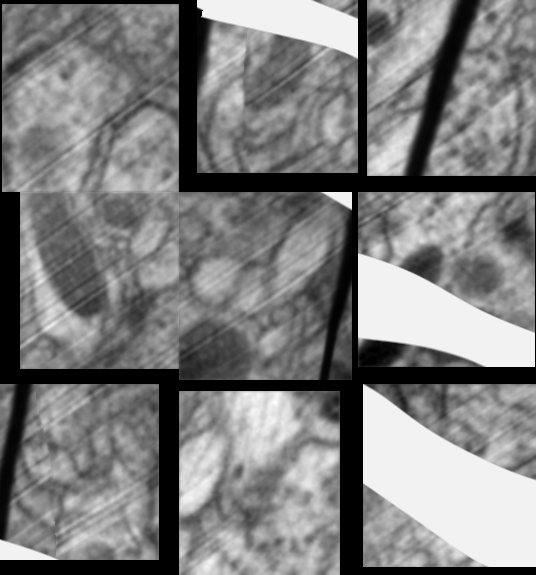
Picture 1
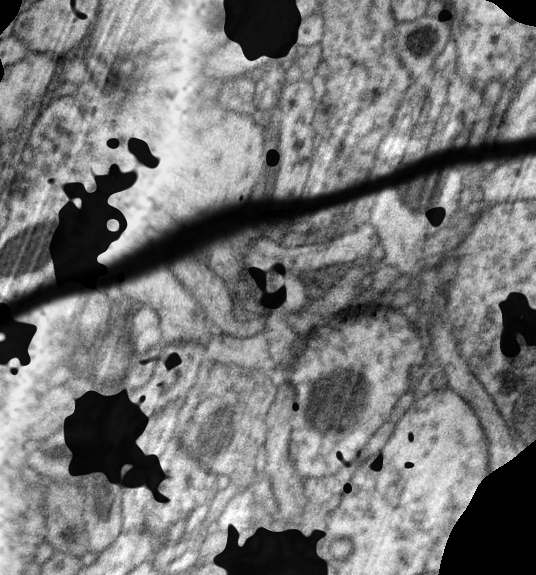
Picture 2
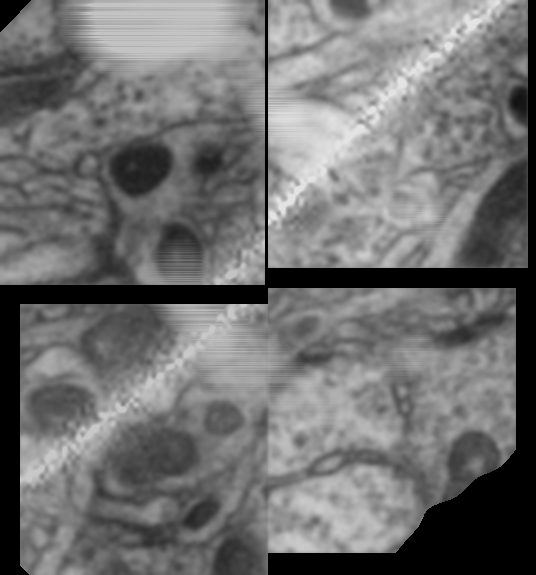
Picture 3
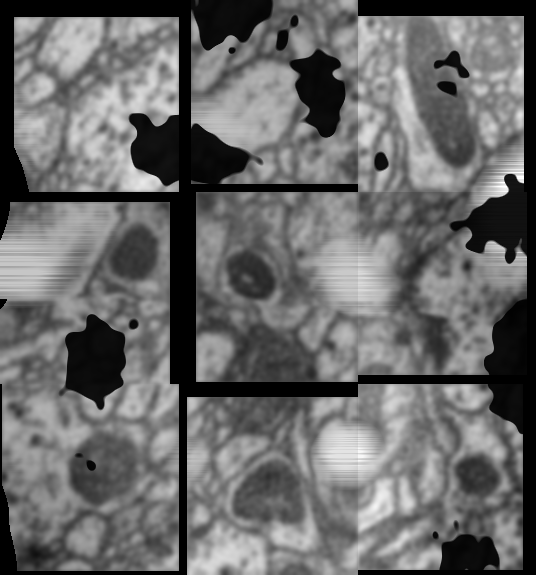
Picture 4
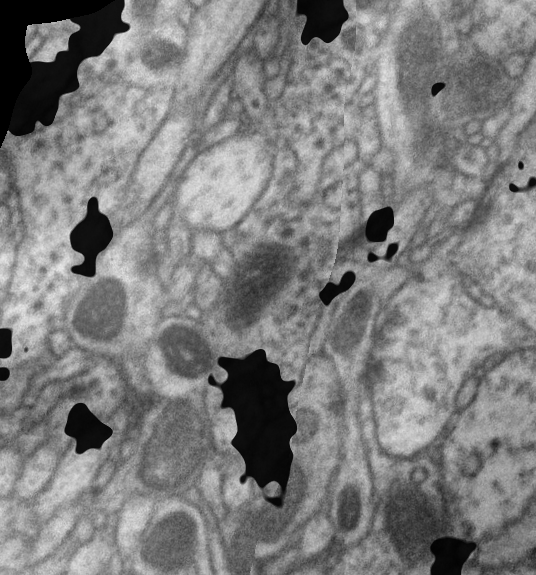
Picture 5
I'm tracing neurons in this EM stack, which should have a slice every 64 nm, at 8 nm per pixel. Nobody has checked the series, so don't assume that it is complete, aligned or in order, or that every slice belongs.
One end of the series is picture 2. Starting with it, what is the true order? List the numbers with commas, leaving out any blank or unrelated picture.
2, 1, 4, 3, 5

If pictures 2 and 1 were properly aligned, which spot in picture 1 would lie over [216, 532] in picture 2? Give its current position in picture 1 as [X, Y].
[322, 143]

